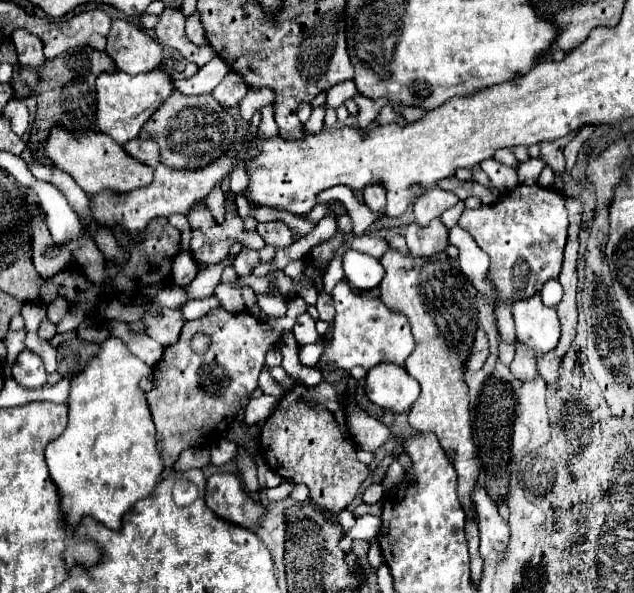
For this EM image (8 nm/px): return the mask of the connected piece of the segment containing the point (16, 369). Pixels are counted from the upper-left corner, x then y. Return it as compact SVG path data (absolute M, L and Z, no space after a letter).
M27 348L17 356L11 372L13 372L13 378L25 388L37 388L47 382L47 372L45 372L43 360Z

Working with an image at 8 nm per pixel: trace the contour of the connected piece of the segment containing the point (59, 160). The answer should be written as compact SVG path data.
M53 126L47 142L45 142L45 158L57 166L59 170L71 174L71 178L87 192L97 194L105 188L115 192L131 192L135 188L149 186L153 180L153 168L137 162L133 156L125 154L123 146L119 146L113 138L102 132L69 132L63 126Z

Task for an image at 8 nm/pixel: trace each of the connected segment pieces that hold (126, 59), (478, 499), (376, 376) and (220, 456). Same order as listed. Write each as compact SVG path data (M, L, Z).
M113 20L111 32L107 36L107 54L113 58L117 70L125 72L125 74L151 72L165 64L163 46L159 42L155 42L147 32L143 32L141 28L137 28L135 24L131 24L127 20Z
M477 484L473 488L471 496L473 496L477 524L479 524L479 532L481 532L481 556L487 558L491 554L491 550L497 550L503 556L507 542L509 542L507 522L499 516L497 504L489 498L487 490L481 484Z
M377 364L367 372L365 382L369 400L397 414L407 412L421 392L417 382L397 364Z
M219 440L213 444L211 448L211 464L213 466L223 466L229 460L233 460L237 456L237 444L231 440Z

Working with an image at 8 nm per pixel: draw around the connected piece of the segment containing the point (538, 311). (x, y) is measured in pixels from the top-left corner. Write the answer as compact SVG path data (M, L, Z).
M533 294L527 300L513 302L513 316L519 342L543 354L557 346L561 336L557 308L545 306L541 302L541 294Z

